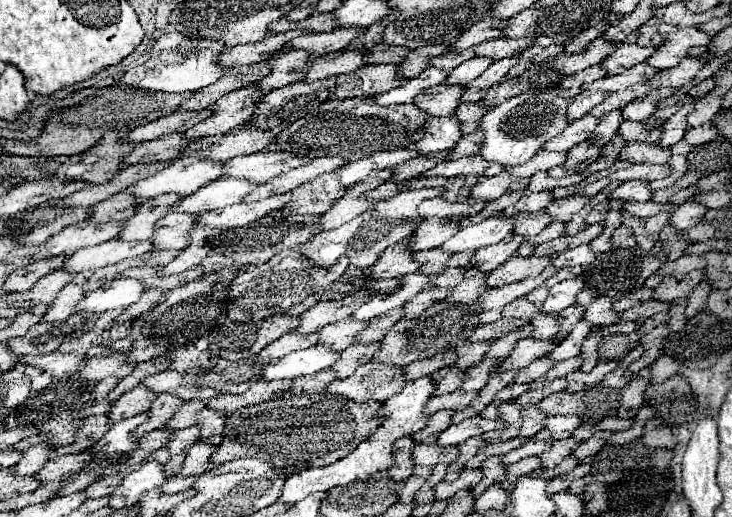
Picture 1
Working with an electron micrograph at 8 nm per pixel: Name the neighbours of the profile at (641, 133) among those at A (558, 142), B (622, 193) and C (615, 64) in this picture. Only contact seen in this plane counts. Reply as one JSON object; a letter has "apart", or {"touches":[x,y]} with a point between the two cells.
{"A":"apart","B":"apart","C":"apart"}

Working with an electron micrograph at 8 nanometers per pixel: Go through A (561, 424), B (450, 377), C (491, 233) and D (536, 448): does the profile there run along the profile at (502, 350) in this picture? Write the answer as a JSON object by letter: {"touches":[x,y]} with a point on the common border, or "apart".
{"A":"apart","B":"apart","C":"apart","D":"apart"}

